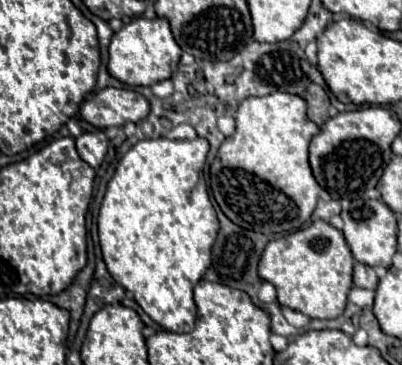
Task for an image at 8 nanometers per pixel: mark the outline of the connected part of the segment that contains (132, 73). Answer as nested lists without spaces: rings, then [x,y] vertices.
[[[132,18],[126,22],[112,38],[110,42],[110,62],[108,62],[108,72],[130,84],[130,86],[152,86],[160,80],[166,80],[172,76],[172,72],[178,68],[182,50],[176,44],[168,20],[166,18]]]

